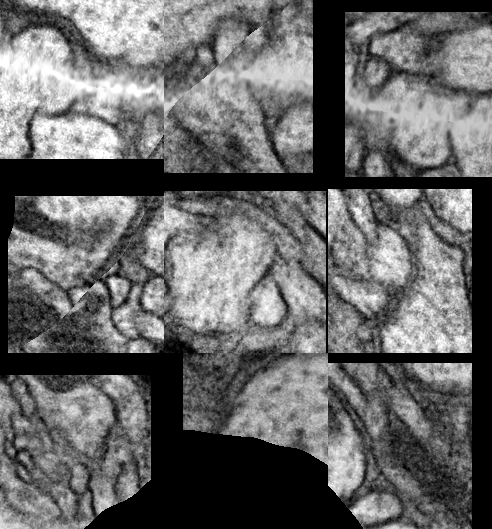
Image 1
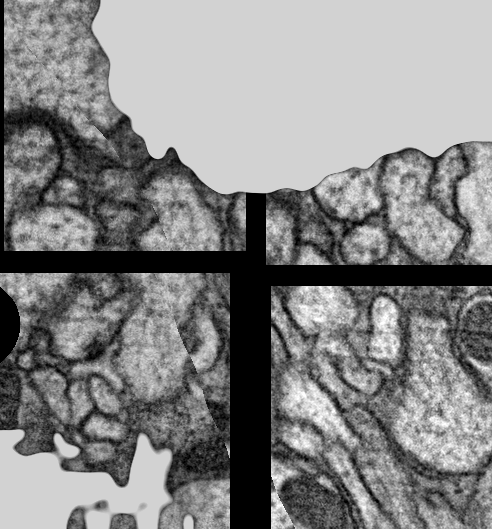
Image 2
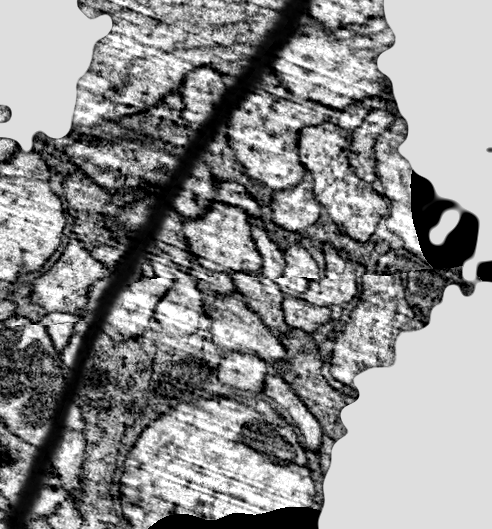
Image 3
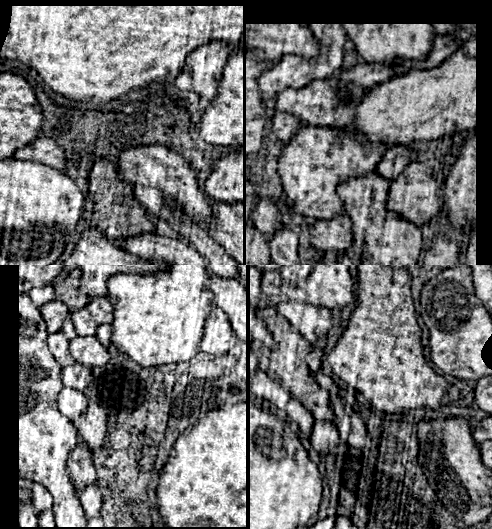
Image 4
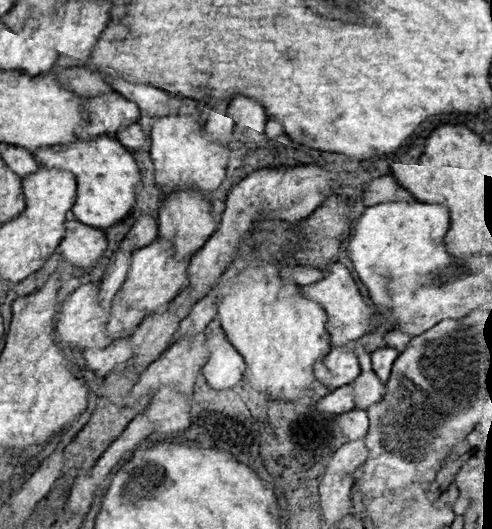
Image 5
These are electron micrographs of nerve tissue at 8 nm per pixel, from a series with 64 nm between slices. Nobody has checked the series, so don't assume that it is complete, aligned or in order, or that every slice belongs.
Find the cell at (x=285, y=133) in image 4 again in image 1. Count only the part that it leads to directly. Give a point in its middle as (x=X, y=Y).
(x=377, y=72)

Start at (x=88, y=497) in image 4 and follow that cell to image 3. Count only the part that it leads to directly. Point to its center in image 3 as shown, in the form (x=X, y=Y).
(x=66, y=525)

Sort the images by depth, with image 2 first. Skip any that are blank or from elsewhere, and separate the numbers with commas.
2, 3, 5, 1, 4

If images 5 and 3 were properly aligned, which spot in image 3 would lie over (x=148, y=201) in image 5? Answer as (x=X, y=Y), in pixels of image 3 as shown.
(x=222, y=157)

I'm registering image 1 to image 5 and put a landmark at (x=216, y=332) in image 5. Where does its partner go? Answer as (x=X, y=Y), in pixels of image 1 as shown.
(x=277, y=268)

